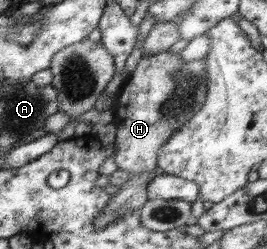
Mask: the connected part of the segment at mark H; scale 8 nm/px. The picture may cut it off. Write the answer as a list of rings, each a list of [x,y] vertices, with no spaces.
[[[167,49],[158,53],[145,53],[141,57],[141,62],[137,64],[136,70],[127,77],[126,81],[117,92],[116,101],[111,107],[114,114],[114,122],[117,132],[113,148],[113,159],[117,163],[116,167],[131,174],[131,181],[121,185],[120,191],[111,195],[109,205],[103,209],[103,213],[94,220],[96,227],[104,227],[111,221],[116,221],[119,216],[127,212],[139,211],[147,203],[147,186],[154,178],[157,166],[157,157],[163,144],[169,141],[173,132],[181,129],[181,126],[189,123],[191,117],[201,110],[206,99],[206,60],[182,61],[177,53]]]

